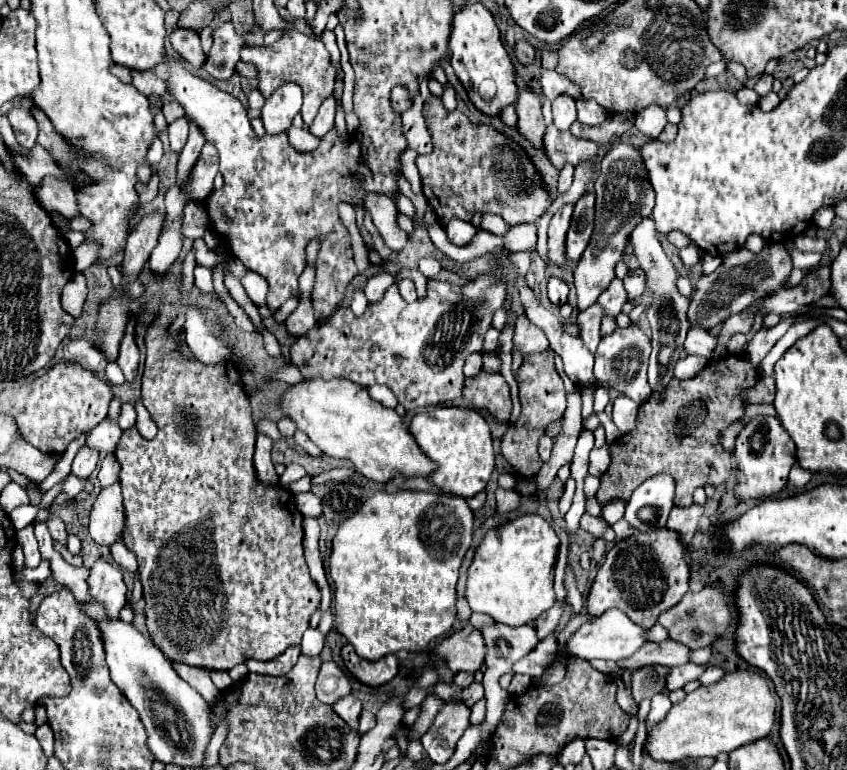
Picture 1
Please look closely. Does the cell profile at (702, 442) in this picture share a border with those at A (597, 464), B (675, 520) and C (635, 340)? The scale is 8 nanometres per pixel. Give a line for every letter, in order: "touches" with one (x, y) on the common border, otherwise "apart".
A: touches (610, 461)
B: touches (684, 506)
C: touches (647, 400)

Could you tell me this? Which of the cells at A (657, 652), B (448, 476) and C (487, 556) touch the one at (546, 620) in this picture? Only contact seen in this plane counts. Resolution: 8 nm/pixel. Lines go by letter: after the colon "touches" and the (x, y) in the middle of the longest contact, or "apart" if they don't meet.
A: apart
B: apart
C: touches (545, 610)

